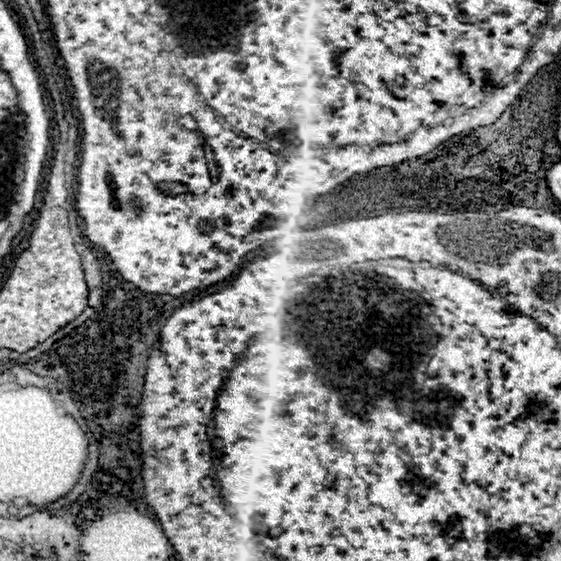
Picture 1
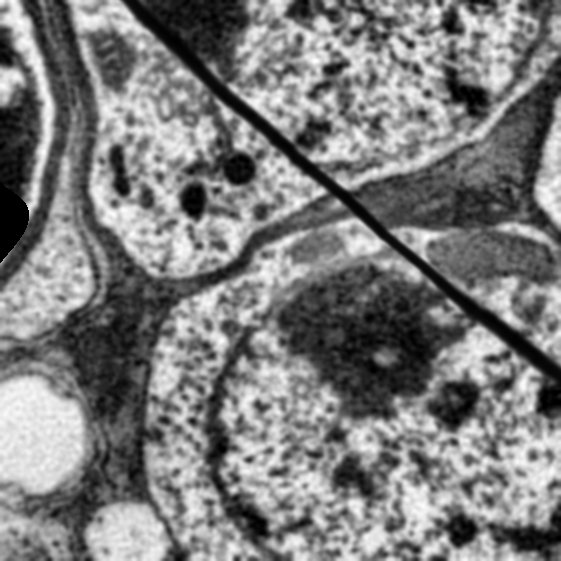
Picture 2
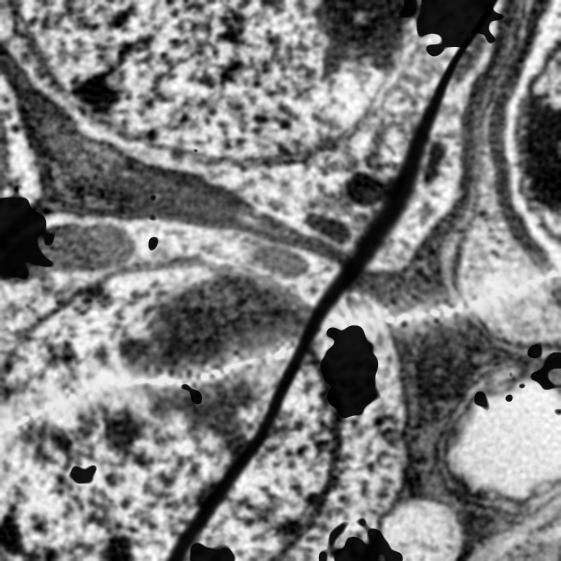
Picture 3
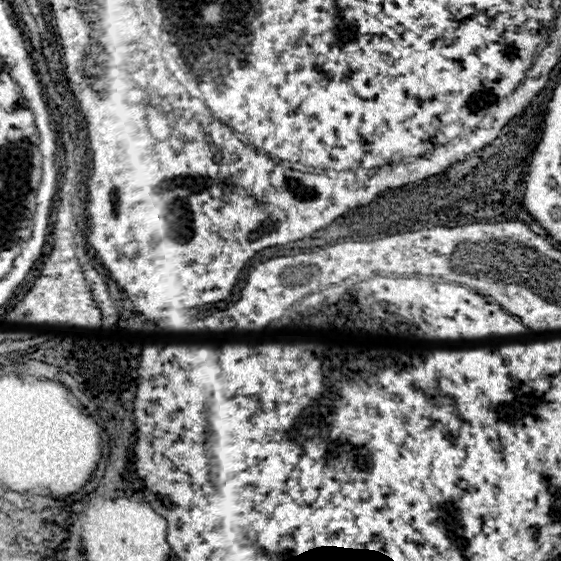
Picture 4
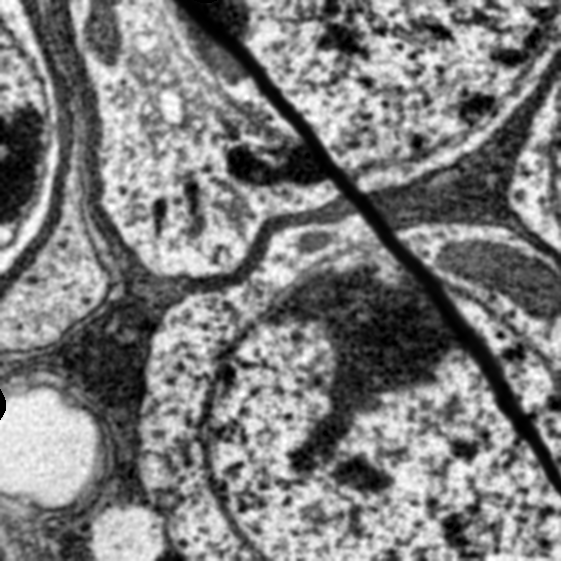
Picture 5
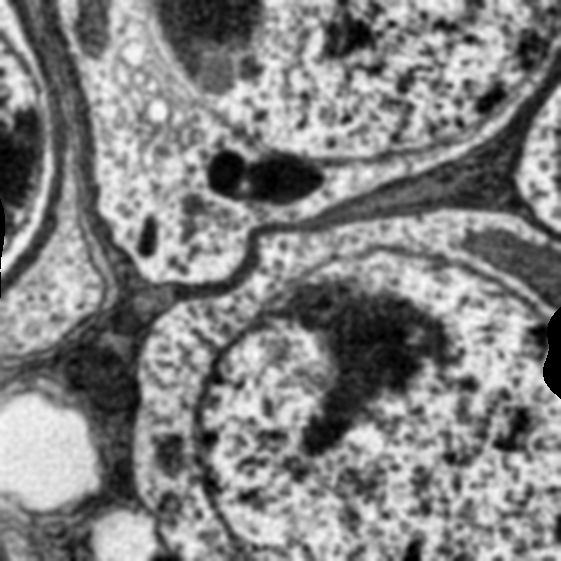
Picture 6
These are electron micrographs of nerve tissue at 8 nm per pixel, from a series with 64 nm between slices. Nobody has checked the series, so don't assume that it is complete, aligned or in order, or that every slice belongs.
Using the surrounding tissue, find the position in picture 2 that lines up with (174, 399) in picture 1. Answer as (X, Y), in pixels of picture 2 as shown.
(179, 387)

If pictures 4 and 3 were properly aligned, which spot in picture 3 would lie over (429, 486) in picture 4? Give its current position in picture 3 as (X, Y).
(139, 522)

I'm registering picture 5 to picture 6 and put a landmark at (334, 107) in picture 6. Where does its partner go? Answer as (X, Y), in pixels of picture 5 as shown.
(320, 119)

